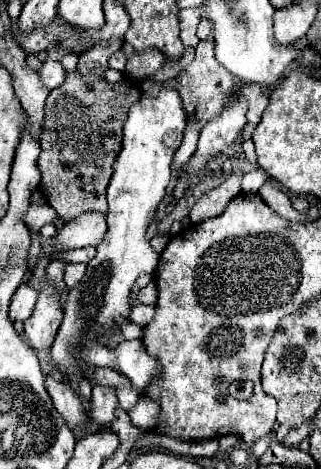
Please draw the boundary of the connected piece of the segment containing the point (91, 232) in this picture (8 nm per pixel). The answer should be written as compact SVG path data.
M89 211L89 213L81 213L79 217L67 221L65 227L57 231L55 243L57 243L57 249L61 251L87 247L87 245L95 247L99 245L105 231L107 231L105 215Z

